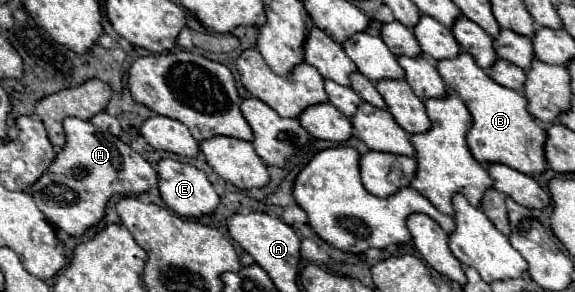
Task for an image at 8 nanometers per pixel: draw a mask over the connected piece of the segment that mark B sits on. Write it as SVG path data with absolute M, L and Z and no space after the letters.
M461 52L455 58L439 60L437 70L445 86L455 90L465 102L467 110L471 112L473 124L467 132L467 144L471 154L479 162L485 162L485 164L501 162L523 174L539 174L545 170L545 158L543 158L545 130L533 122L533 116L527 112L525 108L527 102L521 92L495 84L485 74L485 70L481 70L473 62L473 56L467 52Z

